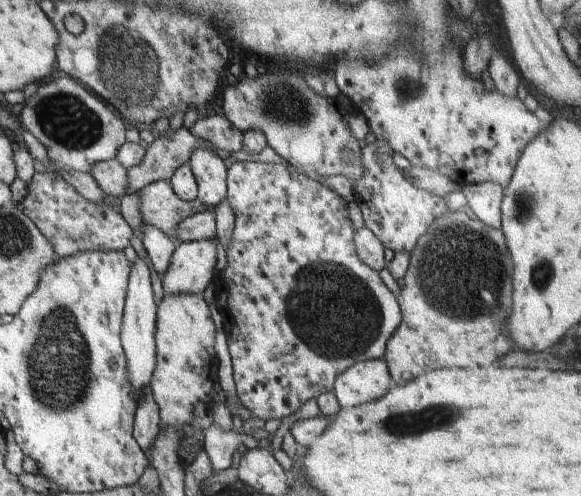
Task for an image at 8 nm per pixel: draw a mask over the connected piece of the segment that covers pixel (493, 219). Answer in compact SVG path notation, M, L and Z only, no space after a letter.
M495 182L464 185L462 190L467 205L474 214L491 228L501 229L504 188Z

